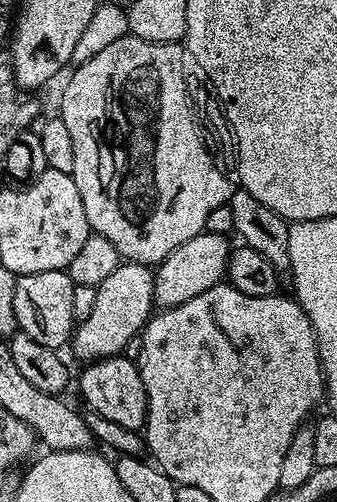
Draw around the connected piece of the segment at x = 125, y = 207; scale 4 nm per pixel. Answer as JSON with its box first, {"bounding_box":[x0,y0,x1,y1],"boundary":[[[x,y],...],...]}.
{"bounding_box":[59,36,235,264],"boundary":[[[126,36],[115,40],[115,44],[109,45],[108,48],[103,48],[99,56],[91,56],[91,60],[80,63],[61,94],[59,117],[63,120],[63,124],[67,124],[67,132],[71,132],[71,145],[75,148],[72,175],[75,188],[79,188],[83,208],[87,212],[89,229],[92,233],[111,240],[111,244],[115,244],[122,259],[127,262],[160,264],[167,255],[175,252],[175,248],[187,244],[187,240],[202,233],[209,213],[214,208],[226,205],[235,189],[234,183],[229,183],[228,176],[213,163],[213,158],[209,155],[196,124],[193,123],[193,110],[189,107],[189,94],[185,91],[185,62],[187,63],[186,51],[176,42],[148,42],[142,38]]]}

